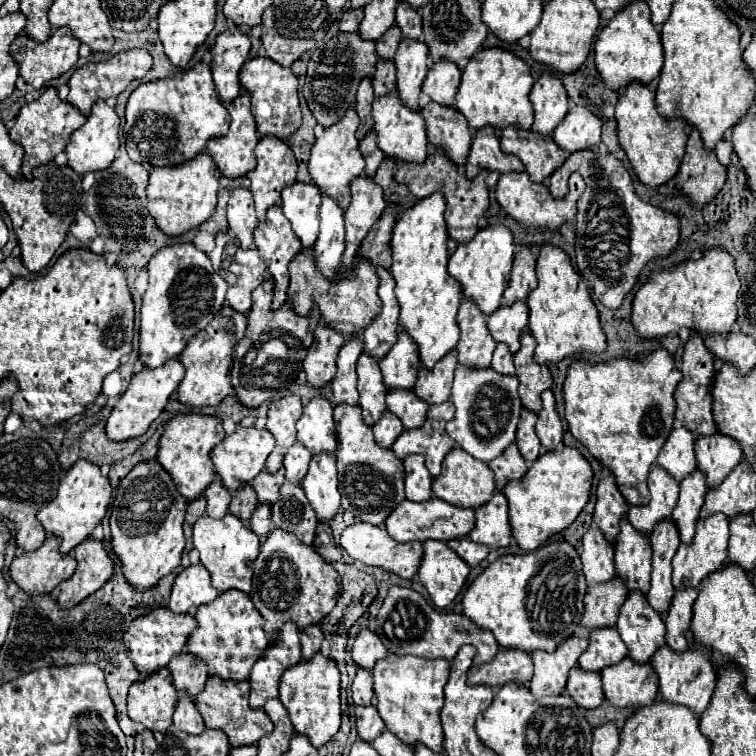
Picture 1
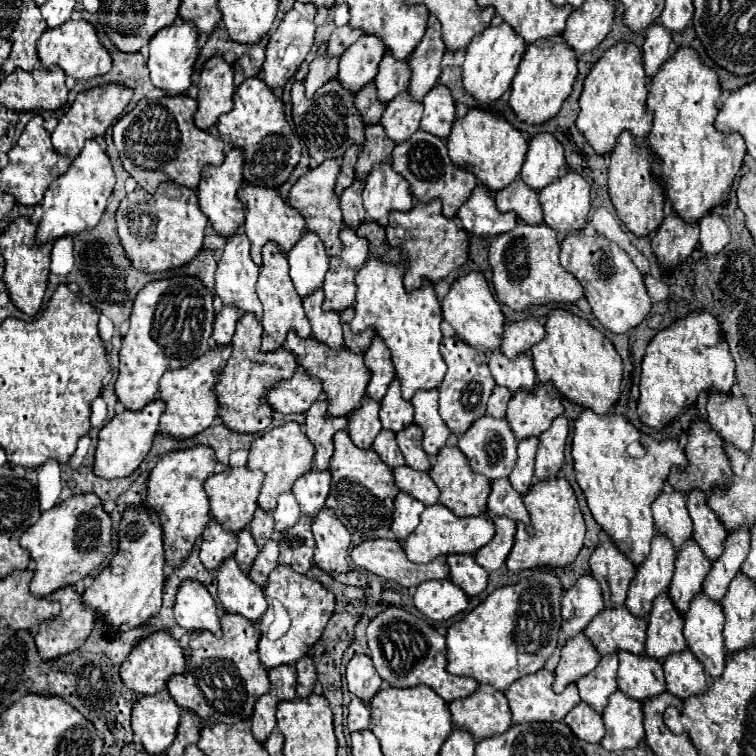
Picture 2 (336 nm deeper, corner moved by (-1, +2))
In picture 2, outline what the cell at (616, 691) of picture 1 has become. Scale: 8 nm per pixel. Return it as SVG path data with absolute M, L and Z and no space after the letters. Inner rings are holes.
M620 691L612 693L602 717L606 725L602 747L608 751L632 749L644 737L642 705L628 701L628 697L624 697L624 693Z

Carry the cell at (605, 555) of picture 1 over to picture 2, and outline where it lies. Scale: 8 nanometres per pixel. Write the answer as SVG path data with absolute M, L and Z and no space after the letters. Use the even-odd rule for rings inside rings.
M584 573L562 597L562 633L566 633L566 639L584 631L602 609L600 585L596 585L596 577Z

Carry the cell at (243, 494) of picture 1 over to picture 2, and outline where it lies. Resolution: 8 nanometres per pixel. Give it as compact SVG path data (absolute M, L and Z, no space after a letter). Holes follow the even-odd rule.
M242 529L242 531L236 533L236 535L238 535L238 549L236 549L234 557L236 557L236 561L240 563L242 571L248 573L252 561L254 561L256 555L258 555L258 545L254 543L254 537L252 537L252 533L250 533L248 529Z

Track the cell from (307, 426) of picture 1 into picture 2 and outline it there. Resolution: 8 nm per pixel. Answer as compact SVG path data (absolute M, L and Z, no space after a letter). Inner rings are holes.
M312 467L308 473L304 473L304 477L294 483L292 491L302 507L302 515L314 517L314 513L324 507L324 501L330 491L330 479L332 475L328 473L328 469L320 471Z

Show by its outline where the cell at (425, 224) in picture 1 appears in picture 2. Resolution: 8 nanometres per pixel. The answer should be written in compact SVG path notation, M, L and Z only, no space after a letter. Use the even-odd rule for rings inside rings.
M370 257L358 273L356 285L356 315L352 319L352 331L364 331L374 327L376 333L384 339L392 353L396 375L402 383L402 397L412 399L420 389L434 389L440 387L444 379L446 365L444 355L440 353L442 341L442 309L440 299L436 297L434 285L430 281L422 281L420 289L406 291L404 287L404 273L406 261L390 263L382 257Z

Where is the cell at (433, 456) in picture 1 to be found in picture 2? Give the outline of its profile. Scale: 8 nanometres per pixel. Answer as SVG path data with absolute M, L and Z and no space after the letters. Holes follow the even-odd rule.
M400 465L400 469L394 469L394 481L400 487L400 491L410 493L424 505L438 503L440 493L428 471L416 471L408 465Z

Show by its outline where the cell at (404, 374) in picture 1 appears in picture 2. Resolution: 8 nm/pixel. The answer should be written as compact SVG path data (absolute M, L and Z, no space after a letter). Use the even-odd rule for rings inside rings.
M392 381L382 403L380 403L380 421L384 429L400 431L414 421L414 407L410 401L400 395L400 381Z

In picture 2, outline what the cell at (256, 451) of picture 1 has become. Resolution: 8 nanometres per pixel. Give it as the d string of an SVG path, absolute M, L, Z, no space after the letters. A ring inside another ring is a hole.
M246 465L244 467L226 467L222 473L214 473L212 477L206 479L206 493L210 499L210 511L214 515L214 519L218 523L222 523L224 529L228 531L240 531L244 527L248 527L248 523L252 521L252 515L258 507L258 491L260 485L264 481L264 473L252 471Z

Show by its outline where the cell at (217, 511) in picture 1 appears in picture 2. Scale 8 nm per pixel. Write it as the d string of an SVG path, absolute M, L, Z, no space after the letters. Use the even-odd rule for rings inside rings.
M210 521L202 533L200 559L206 569L216 569L226 557L236 551L236 533L224 533L216 521Z

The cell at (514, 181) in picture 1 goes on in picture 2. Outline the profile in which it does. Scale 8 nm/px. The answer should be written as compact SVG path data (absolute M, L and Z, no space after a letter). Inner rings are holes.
M520 223L516 231L504 233L504 237L492 237L488 259L494 271L494 291L502 303L506 303L514 311L522 311L528 305L542 303L576 303L584 297L580 281L572 277L560 265L560 241L558 233L540 223L540 225L524 225Z

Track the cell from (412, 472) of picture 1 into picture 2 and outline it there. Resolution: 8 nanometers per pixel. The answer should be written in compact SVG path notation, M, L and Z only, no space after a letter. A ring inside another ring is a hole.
M398 493L394 499L394 521L392 521L392 531L404 539L408 533L412 533L420 521L422 511L426 509L424 503L414 501L414 497L408 497L408 493Z

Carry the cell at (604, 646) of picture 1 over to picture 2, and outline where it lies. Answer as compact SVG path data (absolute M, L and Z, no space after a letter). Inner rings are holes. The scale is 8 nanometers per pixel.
M602 657L602 661L592 673L576 681L580 699L602 713L608 703L608 697L616 691L616 669L618 657Z

